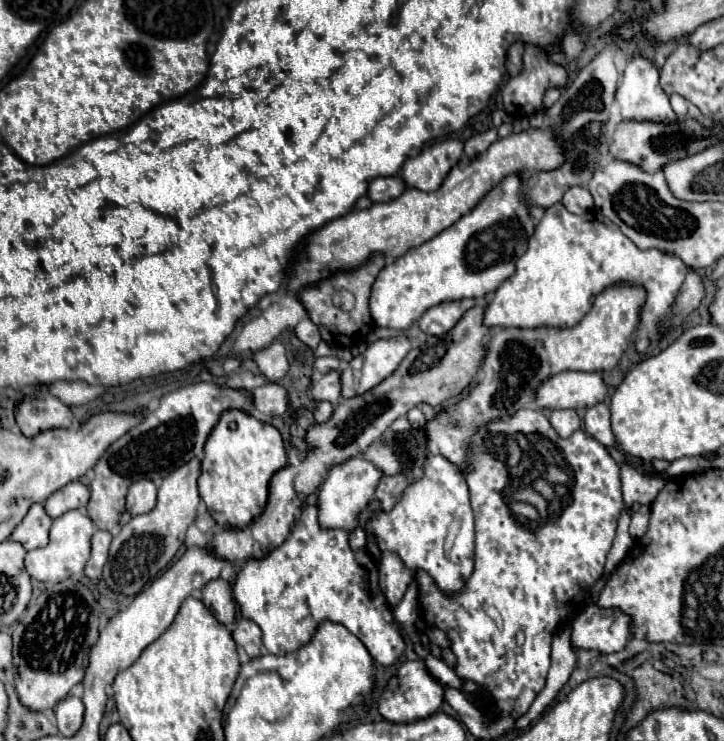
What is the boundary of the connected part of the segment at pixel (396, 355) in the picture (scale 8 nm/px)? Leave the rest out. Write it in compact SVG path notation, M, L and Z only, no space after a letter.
M399 334L391 340L377 340L367 346L365 352L357 354L347 368L341 372L341 394L349 398L349 390L353 382L359 378L359 394L369 392L377 384L381 384L387 376L391 376L401 360L411 350L409 340Z

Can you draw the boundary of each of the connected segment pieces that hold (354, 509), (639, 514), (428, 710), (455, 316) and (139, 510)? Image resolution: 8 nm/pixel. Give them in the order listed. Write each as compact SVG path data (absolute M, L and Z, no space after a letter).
M355 456L355 458L349 458L347 462L335 466L327 480L323 482L321 490L319 490L319 496L317 496L317 508L319 508L319 526L323 530L333 530L333 528L341 528L341 530L347 530L349 534L349 546L351 550L359 552L359 550L365 550L367 546L367 536L359 524L359 514L363 512L363 508L367 506L367 502L373 498L375 494L375 486L379 482L383 474L365 458L361 456Z
M641 506L633 516L631 516L631 536L633 538L641 538L647 532L647 524L649 524L649 506Z
M421 660L405 662L397 670L397 676L387 682L385 690L377 702L377 710L389 722L421 720L421 718L427 718L439 710L439 706L443 704L443 694L445 694L443 684L435 676L431 676L431 672L427 674L425 664Z
M461 300L461 302L443 302L439 306L433 306L429 308L421 318L419 318L419 328L425 332L425 334L431 334L431 336L443 336L447 334L457 322L459 318L471 310L475 306L475 300Z
M143 478L143 480L137 480L129 486L129 492L127 492L127 512L131 516L135 514L145 514L149 510L153 510L157 502L157 486Z

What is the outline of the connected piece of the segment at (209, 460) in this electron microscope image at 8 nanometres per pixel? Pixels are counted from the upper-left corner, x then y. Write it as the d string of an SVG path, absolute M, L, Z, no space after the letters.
M227 410L221 414L215 430L211 430L205 442L199 496L217 524L231 524L239 528L247 526L265 508L273 472L285 464L285 444L273 424L263 424L253 414L243 414L243 410Z

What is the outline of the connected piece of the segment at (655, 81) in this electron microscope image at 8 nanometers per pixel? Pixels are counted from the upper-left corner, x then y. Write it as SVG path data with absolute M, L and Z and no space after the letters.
M633 58L627 64L625 76L621 78L615 94L619 106L621 106L621 116L623 120L631 118L635 122L679 122L677 114L669 106L669 98L659 86L659 72L657 68L645 60L645 58Z

